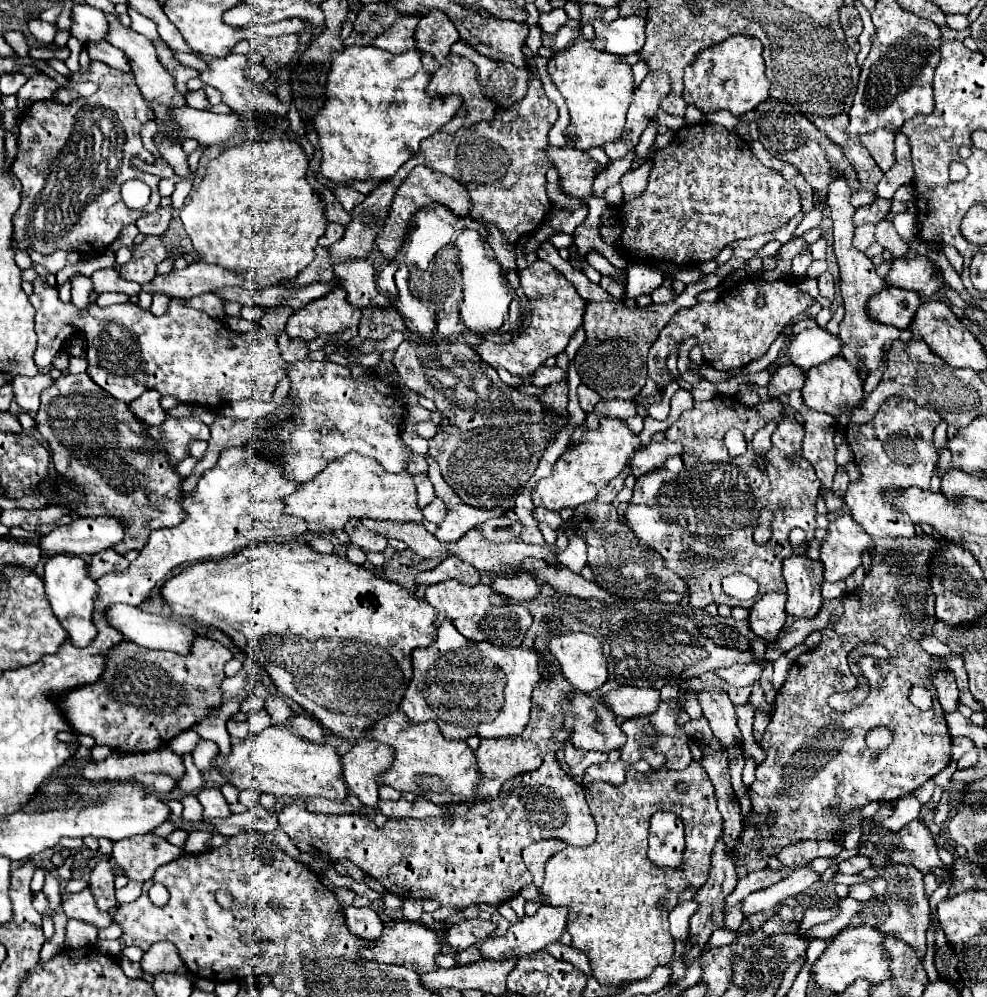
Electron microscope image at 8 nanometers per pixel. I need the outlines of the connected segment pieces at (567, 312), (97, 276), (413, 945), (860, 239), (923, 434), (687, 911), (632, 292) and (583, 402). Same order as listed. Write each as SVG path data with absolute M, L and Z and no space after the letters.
M537 259L531 267L521 269L519 279L525 295L531 299L531 305L533 305L529 327L525 329L523 337L517 337L509 343L497 345L491 341L483 341L477 347L477 353L491 367L503 367L513 375L527 377L537 367L541 367L549 357L557 357L561 351L565 351L569 339L583 325L587 301L577 293L577 287L571 281L567 281L563 273L559 273L553 265L547 265L541 259Z
M99 269L91 275L91 281L93 281L93 291L97 295L101 295L101 293L125 293L125 295L133 297L133 295L139 295L143 289L137 283L123 281L115 269Z
M401 919L393 925L393 929L385 929L383 935L375 941L373 947L361 949L361 955L365 959L373 959L373 961L379 961L379 963L403 965L403 967L417 971L419 975L425 975L425 973L439 969L437 957L441 955L441 943L439 943L439 937L433 929L425 929L421 923Z
M867 223L867 225L861 225L857 229L857 237L853 239L853 243L857 245L859 251L867 251L867 247L871 243L875 243L875 223Z
M889 397L881 405L879 413L871 423L849 425L847 441L853 449L855 463L861 471L861 477L849 484L845 493L845 505L849 507L853 519L873 537L881 539L887 535L913 539L915 525L909 517L901 517L881 501L881 489L885 485L893 487L921 487L929 489L933 469L937 463L937 451L933 445L933 431L941 423L941 417L935 411L923 409L905 397Z
M681 901L671 913L669 913L669 929L673 937L687 937L689 935L689 919L697 911L697 903Z
M639 263L639 269L627 271L627 289L625 299L637 299L639 295L649 295L663 285L663 275L657 267Z
M579 385L577 389L577 399L579 399L579 405L585 413L593 413L595 405L601 401L601 397L597 397L597 393L585 385Z

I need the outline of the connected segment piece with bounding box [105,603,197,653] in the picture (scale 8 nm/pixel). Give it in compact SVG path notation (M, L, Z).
M113 603L107 611L105 617L109 621L109 625L119 631L125 639L147 647L147 649L167 649L167 651L175 651L175 653L187 653L189 651L189 641L193 641L193 637L197 637L197 633L193 633L193 629L189 625L183 625L177 619L171 617L161 617L161 615L153 615L153 613L145 613L139 607L133 605L123 605L123 603Z

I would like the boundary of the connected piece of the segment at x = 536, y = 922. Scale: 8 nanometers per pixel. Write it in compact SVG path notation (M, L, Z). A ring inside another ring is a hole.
M541 905L533 917L523 917L517 923L513 923L503 937L477 941L477 949L481 951L485 959L509 959L509 957L519 957L519 955L531 955L543 949L545 945L559 941L559 937L567 929L567 921L569 921L569 909Z

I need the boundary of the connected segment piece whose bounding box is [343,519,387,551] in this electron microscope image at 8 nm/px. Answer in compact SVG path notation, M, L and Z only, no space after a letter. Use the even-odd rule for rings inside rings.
M349 519L343 529L349 535L351 543L361 547L363 551L385 551L387 547L387 539L383 535L371 533L367 527L361 525L359 519Z

